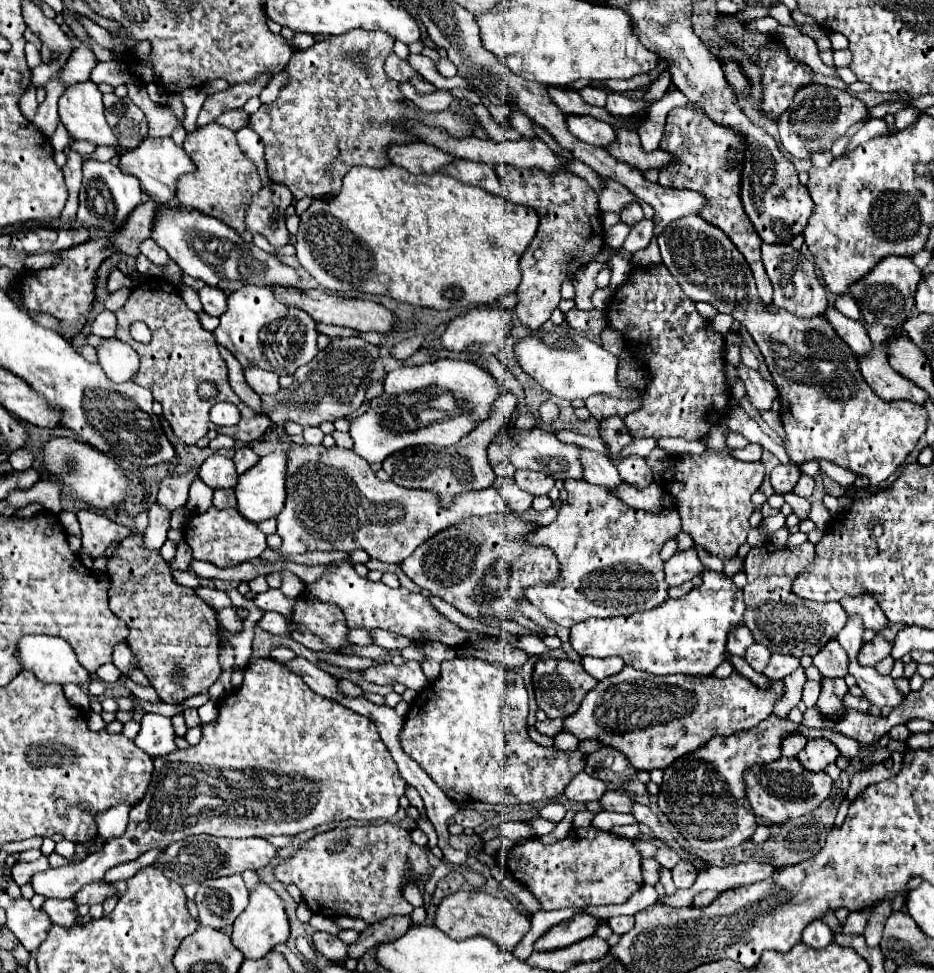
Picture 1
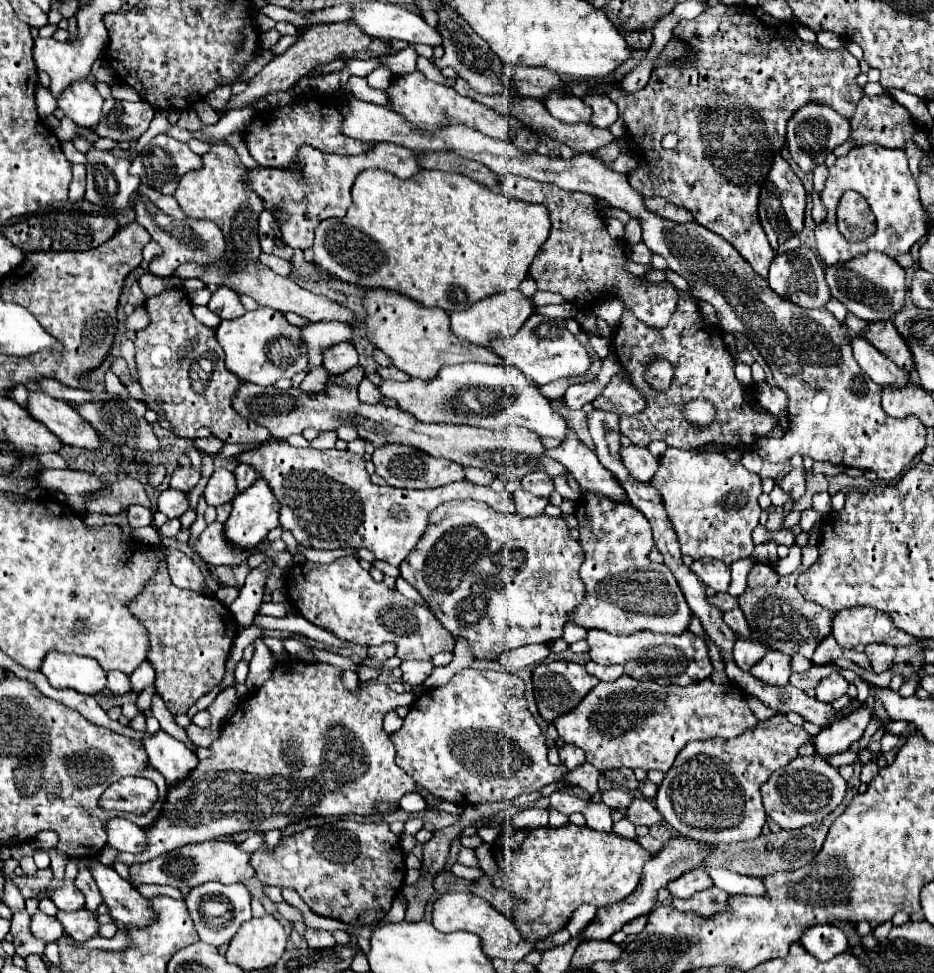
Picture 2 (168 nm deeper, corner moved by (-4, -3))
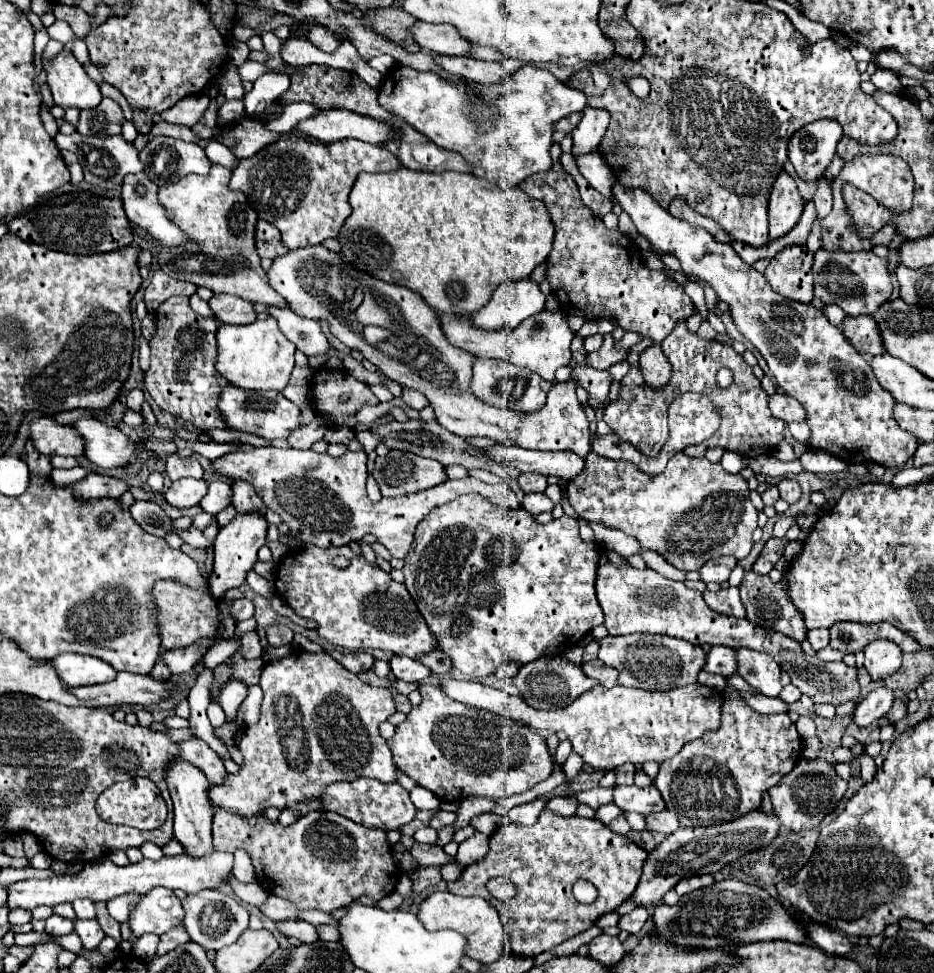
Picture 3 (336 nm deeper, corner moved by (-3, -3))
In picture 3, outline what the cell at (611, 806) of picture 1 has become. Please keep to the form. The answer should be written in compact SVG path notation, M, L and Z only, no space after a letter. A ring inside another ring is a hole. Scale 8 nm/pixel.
M663 810L661 814L647 814L645 816L645 822L647 822L647 828L651 832L663 832L663 834L671 834L679 828L679 820L673 812L669 810Z

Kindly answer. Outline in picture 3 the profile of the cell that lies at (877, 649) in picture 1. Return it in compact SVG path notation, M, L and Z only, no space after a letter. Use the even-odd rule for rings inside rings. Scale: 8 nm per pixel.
M875 640L867 644L863 652L865 652L865 668L875 682L891 676L901 666L903 652L891 640Z

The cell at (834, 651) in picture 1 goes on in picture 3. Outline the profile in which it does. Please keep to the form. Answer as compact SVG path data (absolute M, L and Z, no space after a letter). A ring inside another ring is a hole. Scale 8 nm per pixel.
M827 628L809 630L807 640L809 640L809 644L813 646L813 650L815 650L815 652L819 652L819 650L823 650L823 648L827 648L827 646L829 646L829 630L827 630Z

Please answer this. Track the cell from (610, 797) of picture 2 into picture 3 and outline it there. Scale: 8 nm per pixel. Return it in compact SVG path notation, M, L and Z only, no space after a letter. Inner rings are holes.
M615 786L613 788L613 802L623 812L637 812L637 814L651 814L665 810L665 802L655 786L637 788L637 786Z

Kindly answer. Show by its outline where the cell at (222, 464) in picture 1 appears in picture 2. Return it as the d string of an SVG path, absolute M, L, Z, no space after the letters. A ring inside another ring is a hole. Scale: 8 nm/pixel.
M218 468L212 474L212 478L210 478L210 482L208 482L206 490L204 490L206 504L212 506L212 508L216 508L220 504L232 502L234 496L236 496L236 480L234 480L234 474L228 472L228 470L224 470L224 468Z

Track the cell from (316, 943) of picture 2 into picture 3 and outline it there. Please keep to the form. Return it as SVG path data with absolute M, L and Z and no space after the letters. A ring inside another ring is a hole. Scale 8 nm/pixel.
M285 920L285 922L277 922L277 928L285 934L285 936L293 936L305 944L317 942L317 928L305 920Z

